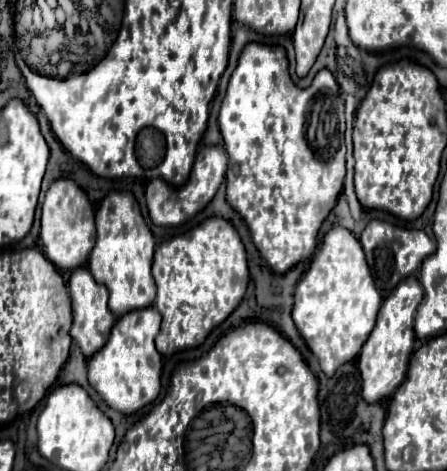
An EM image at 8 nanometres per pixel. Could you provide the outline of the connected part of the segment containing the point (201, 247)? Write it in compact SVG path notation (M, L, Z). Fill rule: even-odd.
M211 217L203 221L199 227L187 231L185 235L163 241L157 247L153 259L153 277L157 287L155 309L163 317L161 333L157 335L155 345L161 355L173 355L177 351L199 347L207 339L207 335L235 311L249 283L247 253L235 227L223 217Z

